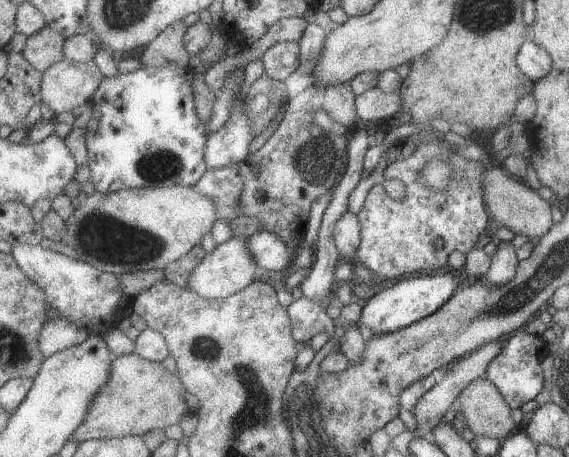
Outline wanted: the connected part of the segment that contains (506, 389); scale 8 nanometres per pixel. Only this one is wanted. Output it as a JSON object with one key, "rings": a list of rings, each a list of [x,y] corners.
{"rings":[[[523,328],[517,329],[507,342],[501,344],[501,350],[487,365],[483,376],[497,388],[510,409],[520,408],[525,402],[533,400],[545,386],[540,364],[541,359],[549,353],[548,347],[541,336],[531,335]]]}

